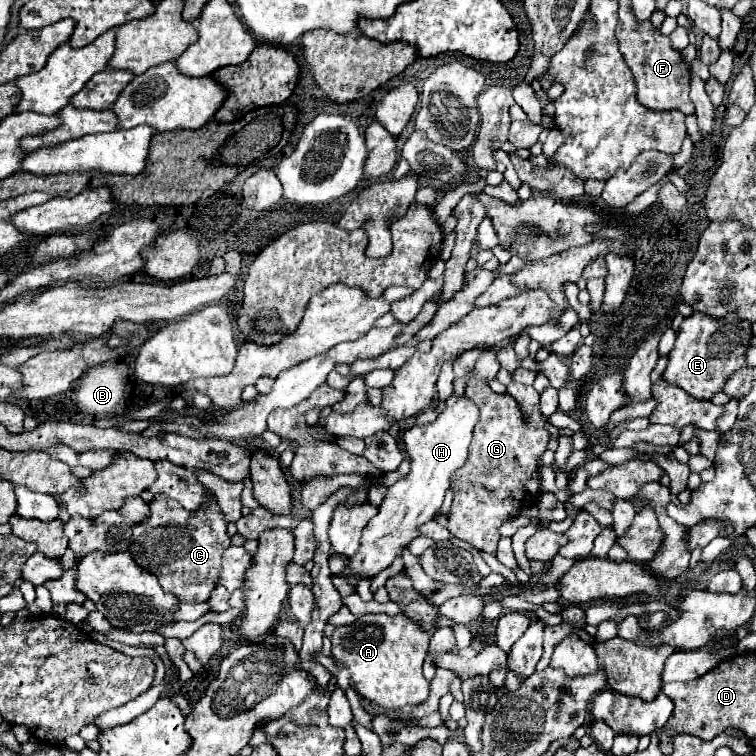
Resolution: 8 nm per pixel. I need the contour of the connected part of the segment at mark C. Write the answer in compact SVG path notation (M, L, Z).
M155 496L149 502L149 516L131 526L133 540L129 554L141 568L153 572L161 588L177 596L179 602L201 604L207 602L219 582L221 554L231 544L225 528L227 522L219 504L217 508L207 508L205 512L185 512L177 500Z

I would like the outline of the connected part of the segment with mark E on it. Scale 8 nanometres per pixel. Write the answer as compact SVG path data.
M693 312L681 324L663 378L695 398L709 400L715 392L723 388L723 384L735 370L745 366L745 352L753 340L751 326L753 324L745 320L737 320L737 316L725 316L723 320L717 320L713 316Z

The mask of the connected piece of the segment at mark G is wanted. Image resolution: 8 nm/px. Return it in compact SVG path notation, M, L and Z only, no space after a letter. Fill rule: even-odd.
M473 380L465 394L479 406L481 418L475 426L469 458L451 478L455 498L446 527L455 538L495 554L503 520L539 500L539 456L547 448L549 432L529 428L513 396L495 394L483 380Z

